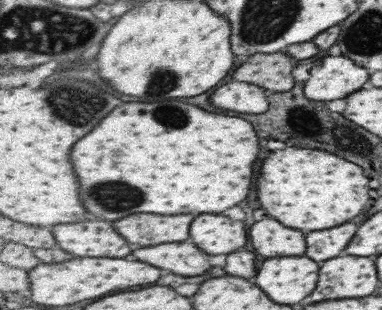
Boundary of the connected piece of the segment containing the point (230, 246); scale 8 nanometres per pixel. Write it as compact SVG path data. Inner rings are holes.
M206 213L194 221L192 239L210 255L228 255L246 247L248 231L242 221Z

